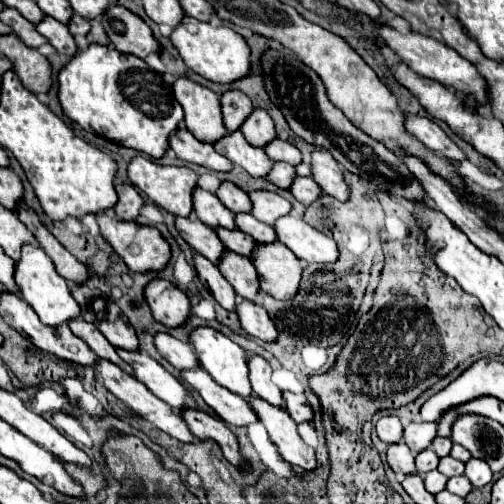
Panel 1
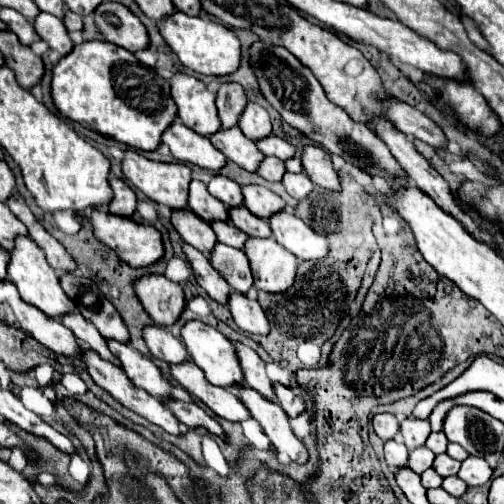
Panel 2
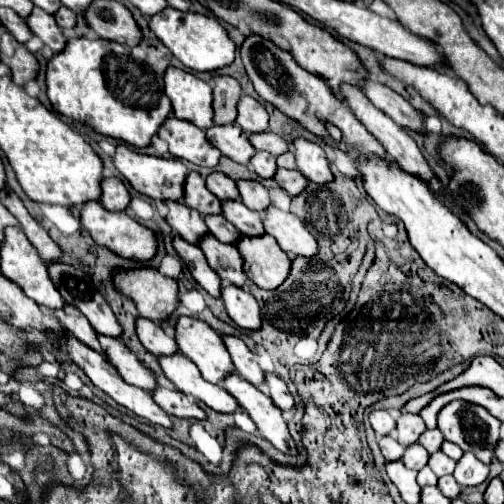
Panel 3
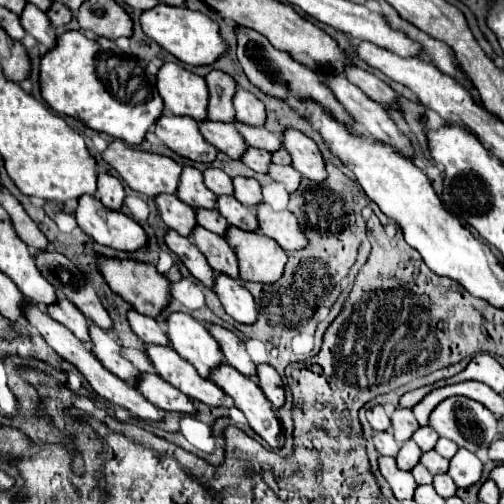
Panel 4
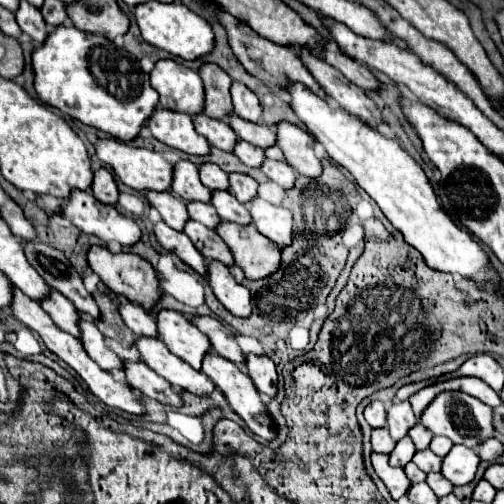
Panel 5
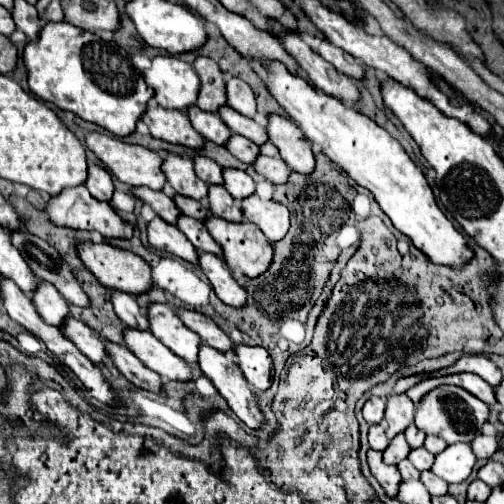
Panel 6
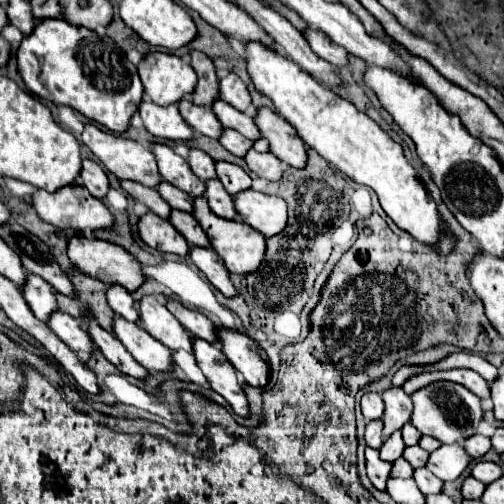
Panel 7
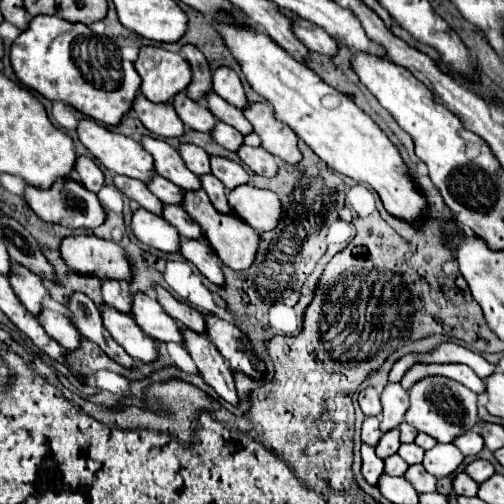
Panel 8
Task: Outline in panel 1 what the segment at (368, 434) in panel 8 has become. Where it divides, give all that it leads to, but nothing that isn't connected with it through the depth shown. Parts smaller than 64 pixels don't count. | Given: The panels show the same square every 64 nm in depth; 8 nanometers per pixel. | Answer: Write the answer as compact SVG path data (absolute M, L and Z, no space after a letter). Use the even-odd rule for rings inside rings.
M406 444L388 446L388 464L396 472L398 478L404 478L408 474L418 474L414 458L416 458L416 454Z

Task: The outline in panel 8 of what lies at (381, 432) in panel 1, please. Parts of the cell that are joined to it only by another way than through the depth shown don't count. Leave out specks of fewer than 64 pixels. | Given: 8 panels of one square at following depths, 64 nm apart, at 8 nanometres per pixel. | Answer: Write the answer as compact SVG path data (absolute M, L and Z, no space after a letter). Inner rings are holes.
M366 388L358 394L358 402L360 408L366 416L376 416L382 412L382 404L380 404L380 394L374 388Z

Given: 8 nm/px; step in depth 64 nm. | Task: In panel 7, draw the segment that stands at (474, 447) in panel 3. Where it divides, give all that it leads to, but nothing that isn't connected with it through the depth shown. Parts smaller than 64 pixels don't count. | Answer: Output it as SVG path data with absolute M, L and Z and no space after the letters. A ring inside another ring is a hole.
M436 382L430 384L418 392L412 394L414 412L412 412L412 424L426 436L432 436L444 444L462 442L468 436L476 434L476 428L484 416L484 410L480 406L480 398L468 392L464 386L454 382Z

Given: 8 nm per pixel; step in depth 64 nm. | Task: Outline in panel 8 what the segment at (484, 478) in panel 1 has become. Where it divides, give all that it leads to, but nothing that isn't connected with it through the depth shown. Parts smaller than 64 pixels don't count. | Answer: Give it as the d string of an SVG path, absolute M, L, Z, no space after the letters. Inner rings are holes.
M436 444L432 450L426 452L422 464L430 474L444 478L444 476L452 476L462 462L464 462L464 454L454 444Z

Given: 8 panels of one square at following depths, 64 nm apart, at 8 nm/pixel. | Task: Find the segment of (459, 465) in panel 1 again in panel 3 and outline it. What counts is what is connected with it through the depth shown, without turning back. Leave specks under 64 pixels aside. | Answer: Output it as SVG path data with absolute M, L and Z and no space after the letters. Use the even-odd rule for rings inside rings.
M436 452L436 454L432 454L432 456L430 456L428 466L432 468L432 472L434 472L436 476L444 476L444 474L452 474L452 472L454 472L456 460L452 460L452 458L444 456L442 452Z

